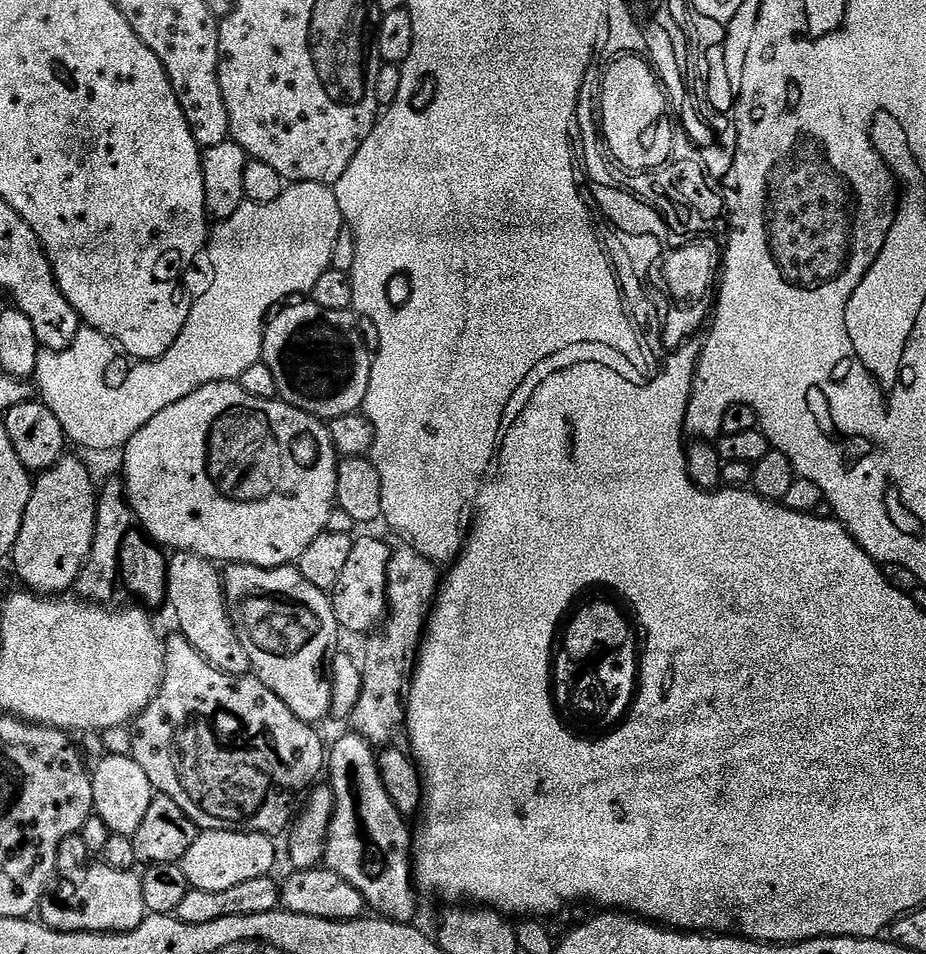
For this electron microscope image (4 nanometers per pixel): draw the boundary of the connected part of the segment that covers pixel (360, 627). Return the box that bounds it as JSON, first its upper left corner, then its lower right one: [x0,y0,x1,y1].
[330,535,392,634]

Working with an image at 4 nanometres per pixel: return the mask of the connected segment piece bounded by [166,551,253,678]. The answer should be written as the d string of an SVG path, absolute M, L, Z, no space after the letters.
M173 551L168 562L166 604L169 609L172 607L172 612L176 615L176 624L180 627L179 635L190 642L190 646L194 646L194 650L198 650L198 654L202 654L202 658L210 662L210 666L214 666L219 672L243 678L247 672L253 671L250 654L246 654L246 646L242 646L236 633L230 600L226 595L226 580L223 575L220 577L216 568L219 567L204 556L193 552Z

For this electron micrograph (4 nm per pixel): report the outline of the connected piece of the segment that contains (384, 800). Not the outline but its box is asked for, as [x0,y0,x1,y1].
[323,731,417,924]

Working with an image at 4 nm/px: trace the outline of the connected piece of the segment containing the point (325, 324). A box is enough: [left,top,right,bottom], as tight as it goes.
[262,302,374,422]

